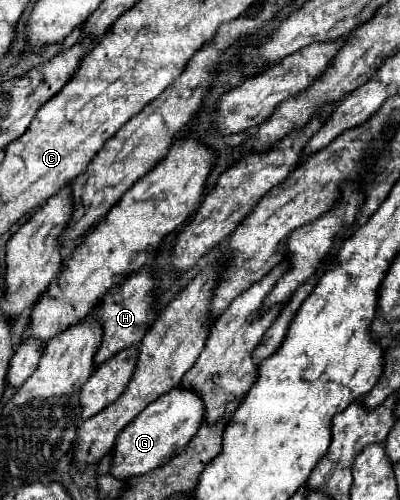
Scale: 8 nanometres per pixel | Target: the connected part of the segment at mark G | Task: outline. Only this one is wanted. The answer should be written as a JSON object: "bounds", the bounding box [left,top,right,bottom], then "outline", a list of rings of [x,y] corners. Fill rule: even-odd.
{"bounds":[111,387,203,481],"outline":[[[179,387],[171,389],[157,401],[145,407],[119,435],[113,447],[113,461],[111,461],[111,475],[119,481],[127,481],[137,475],[145,475],[177,453],[181,453],[191,437],[199,429],[199,421],[203,421],[203,401],[199,395],[191,391],[183,391]]]}

